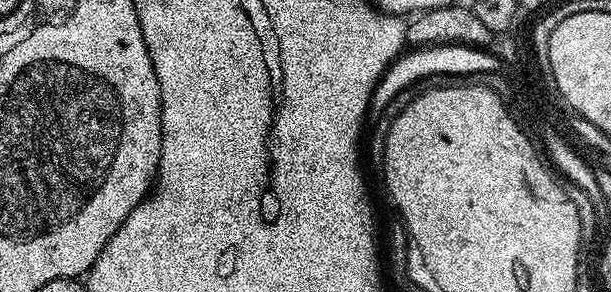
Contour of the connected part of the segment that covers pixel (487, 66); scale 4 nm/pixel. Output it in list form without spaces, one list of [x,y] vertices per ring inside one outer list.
[[[451,44],[448,46],[424,46],[411,49],[394,59],[389,66],[385,67],[382,78],[378,81],[378,87],[370,97],[369,117],[378,118],[390,106],[390,101],[397,96],[401,90],[409,88],[413,82],[421,78],[438,78],[434,80],[465,80],[470,84],[478,84],[483,81],[485,74],[494,76],[499,73],[500,62],[497,62],[486,48],[475,48],[473,46],[460,46]]]

